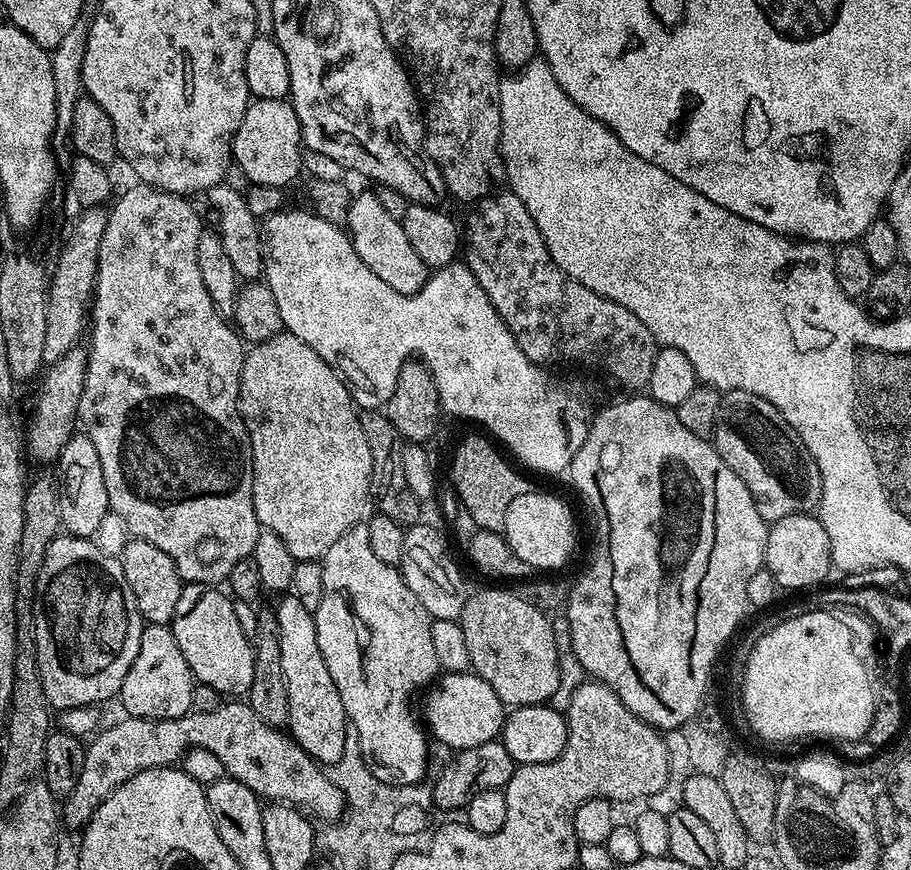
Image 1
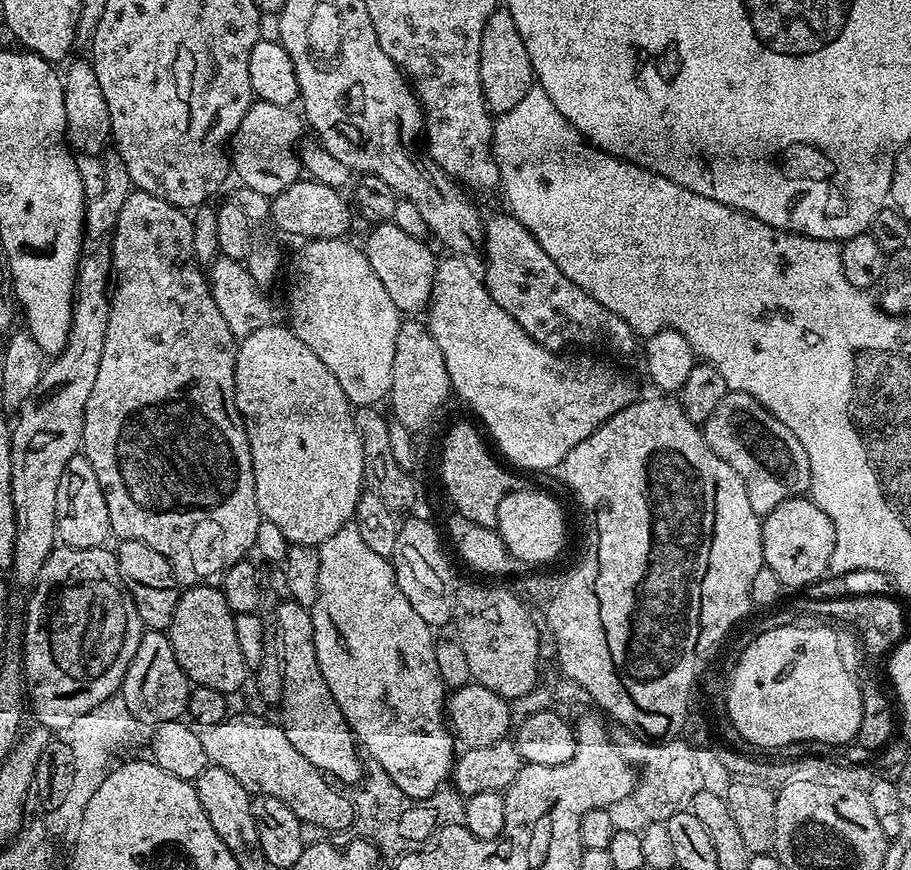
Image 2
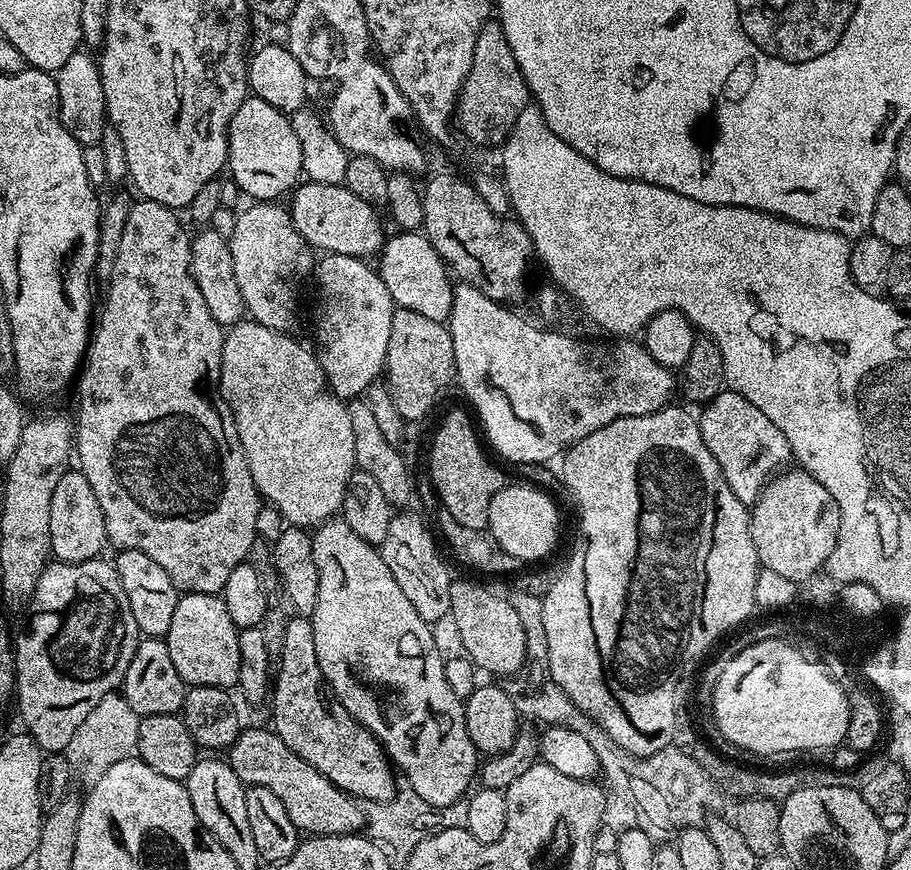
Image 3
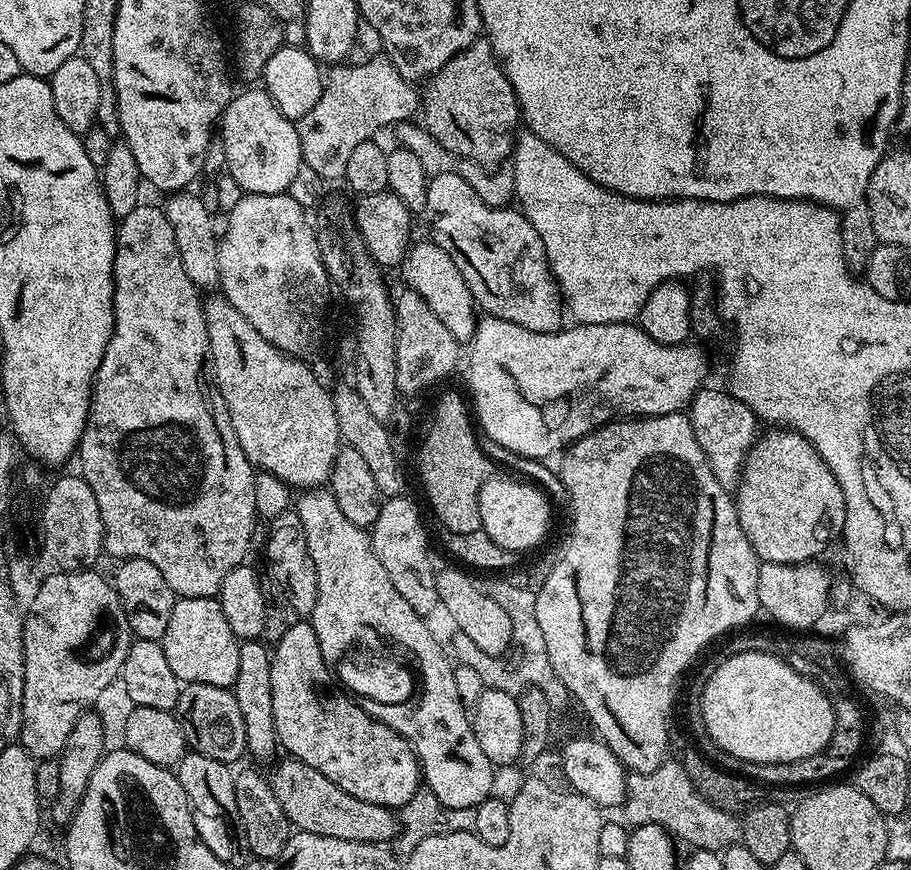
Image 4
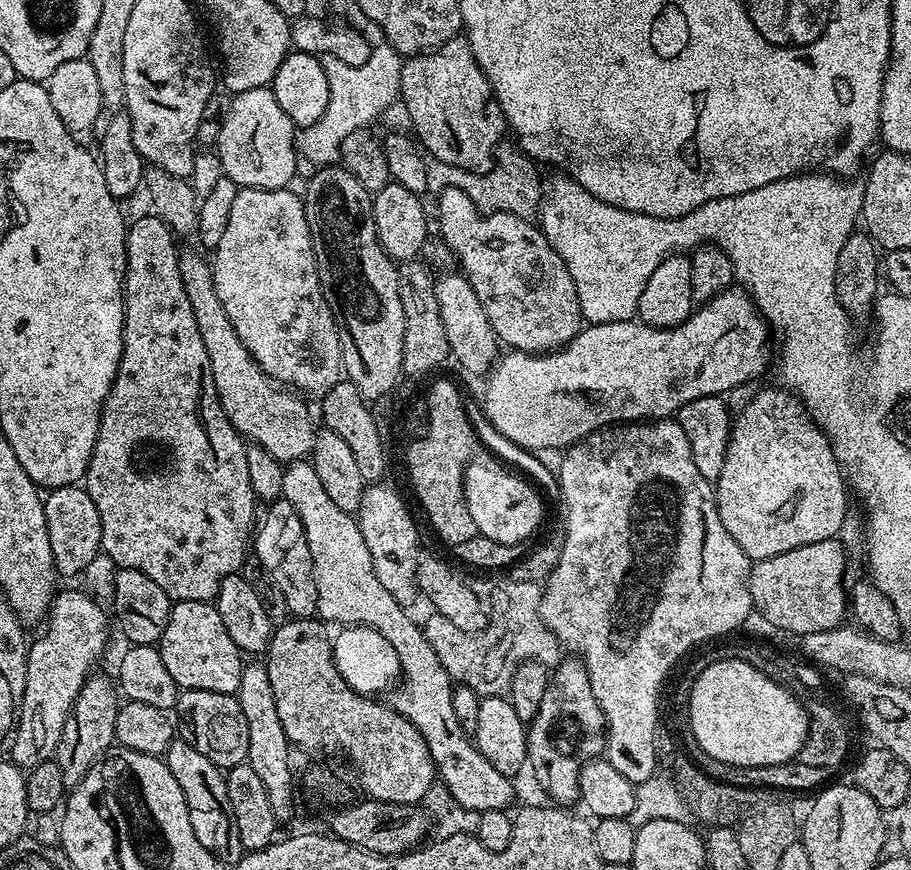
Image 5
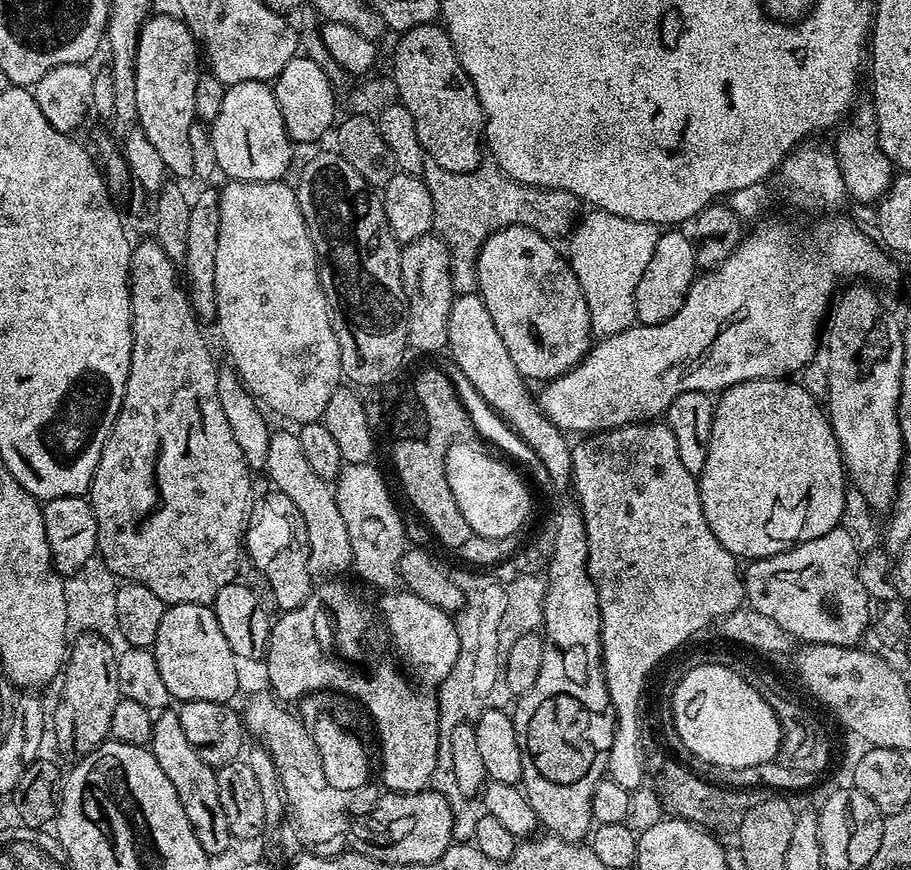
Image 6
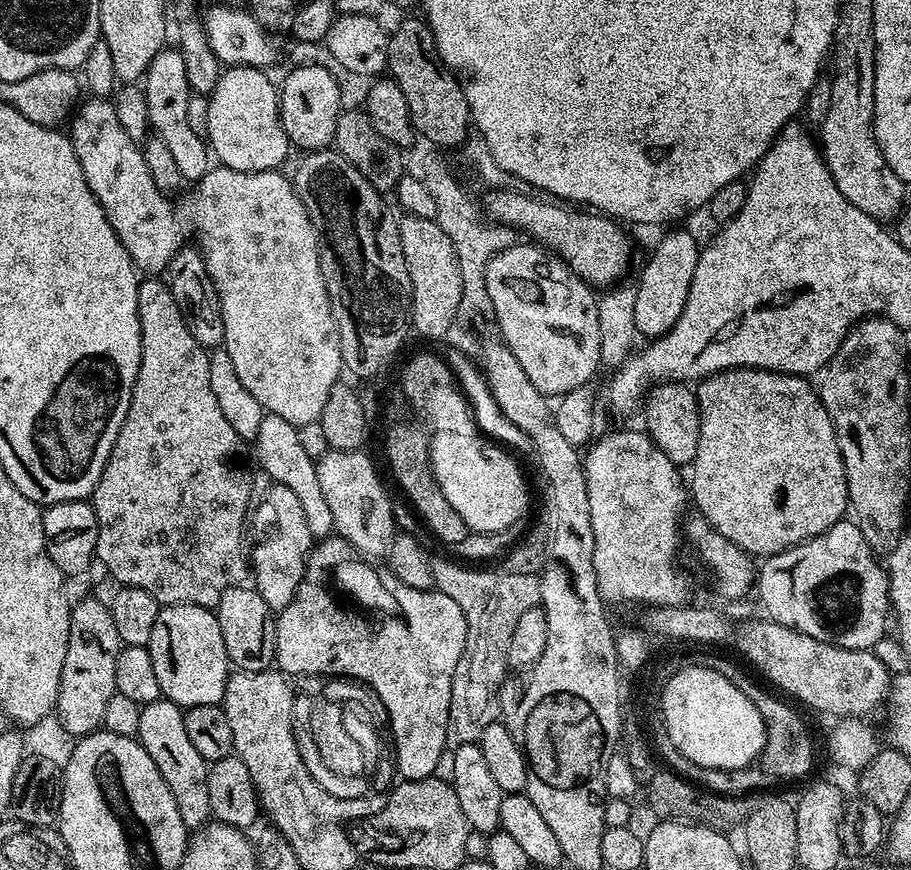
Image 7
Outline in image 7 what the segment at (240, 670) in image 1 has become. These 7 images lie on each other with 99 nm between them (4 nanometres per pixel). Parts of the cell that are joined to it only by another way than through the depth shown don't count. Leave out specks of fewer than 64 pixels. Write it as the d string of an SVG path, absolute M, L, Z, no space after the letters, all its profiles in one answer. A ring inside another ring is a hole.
M193 604L161 607L158 618L154 618L154 630L147 649L154 662L154 674L163 699L185 710L223 701L230 665L226 642L222 642L222 626L218 626L213 609Z

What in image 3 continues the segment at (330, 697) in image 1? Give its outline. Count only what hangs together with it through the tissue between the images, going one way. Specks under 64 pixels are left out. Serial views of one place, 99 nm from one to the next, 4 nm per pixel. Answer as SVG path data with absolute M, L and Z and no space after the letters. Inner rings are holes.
M296 614L289 619L286 634L282 638L282 658L274 672L274 687L270 692L271 700L273 724L271 727L276 735L282 738L282 742L286 742L286 746L290 746L290 750L294 750L294 754L298 754L298 758L310 762L310 766L314 766L318 774L330 778L334 786L338 786L343 792L361 802L388 801L397 795L398 776L394 771L392 761L388 759L388 753L384 751L378 738L370 730L362 727L357 720L352 719L347 712L337 711L333 701L326 695L326 681L318 666L318 650L314 650L312 621L307 616Z

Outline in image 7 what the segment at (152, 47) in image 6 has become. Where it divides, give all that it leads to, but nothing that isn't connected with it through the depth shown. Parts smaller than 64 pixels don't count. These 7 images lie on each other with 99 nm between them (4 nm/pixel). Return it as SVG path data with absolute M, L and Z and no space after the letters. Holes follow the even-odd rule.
M161 50L150 62L148 71L145 72L142 87L146 94L146 106L150 110L150 122L162 142L166 142L178 170L184 175L185 181L195 182L201 180L209 170L210 148L205 137L199 136L190 126L188 113L188 98L190 89L186 78L186 62L184 55L178 50Z

